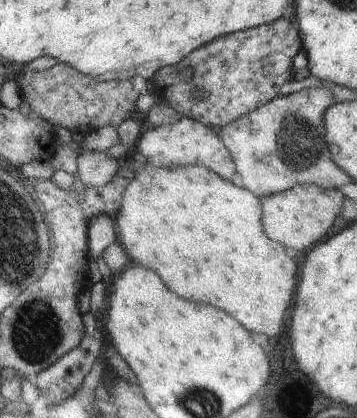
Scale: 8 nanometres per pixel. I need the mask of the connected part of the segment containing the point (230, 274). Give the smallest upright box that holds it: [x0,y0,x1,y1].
[116,162,299,336]

